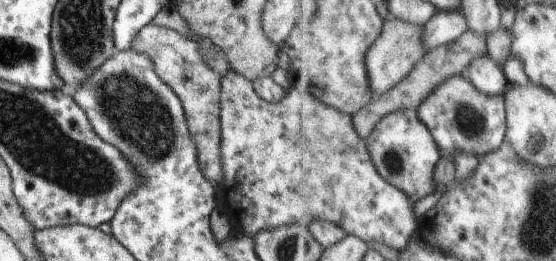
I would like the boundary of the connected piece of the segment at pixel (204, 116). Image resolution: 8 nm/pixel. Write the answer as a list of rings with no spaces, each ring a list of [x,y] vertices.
[[[146,24],[132,38],[136,51],[146,54],[153,63],[159,78],[170,86],[181,100],[187,124],[197,151],[197,162],[201,174],[216,188],[221,183],[224,172],[220,149],[220,94],[222,76],[213,70],[205,60],[197,41],[190,40],[173,29]]]

